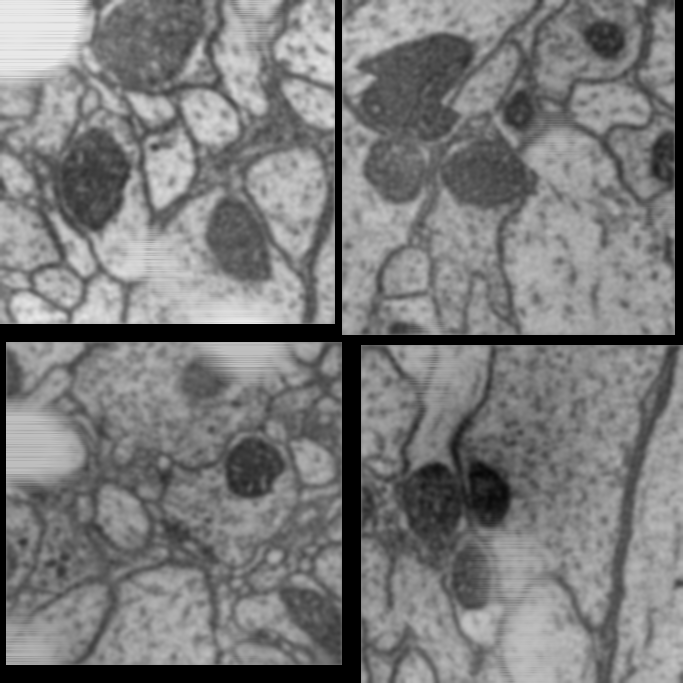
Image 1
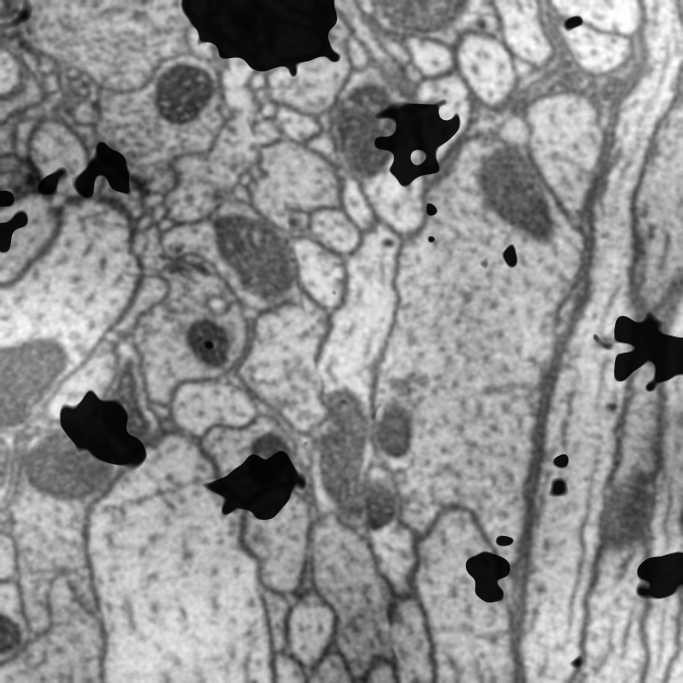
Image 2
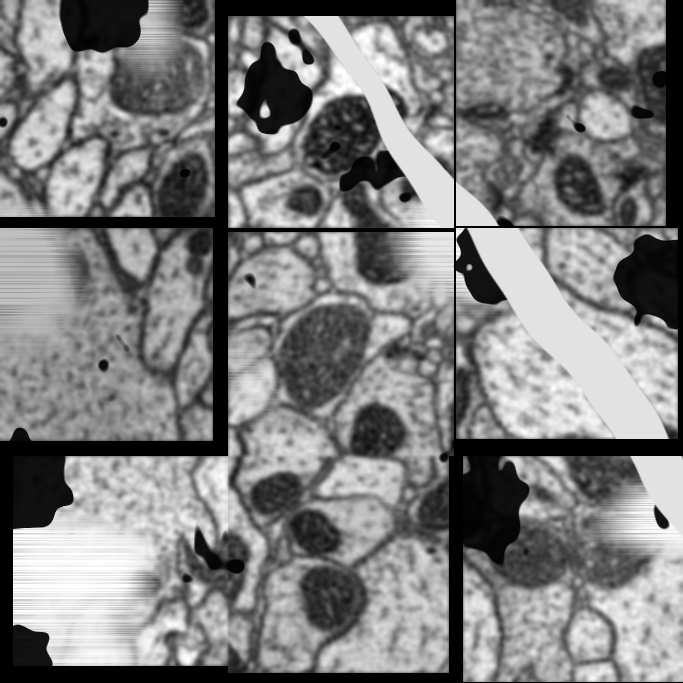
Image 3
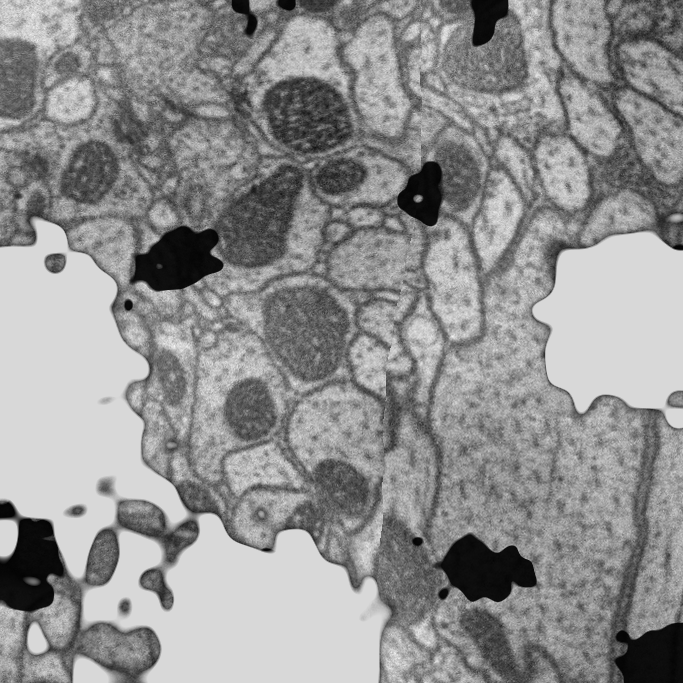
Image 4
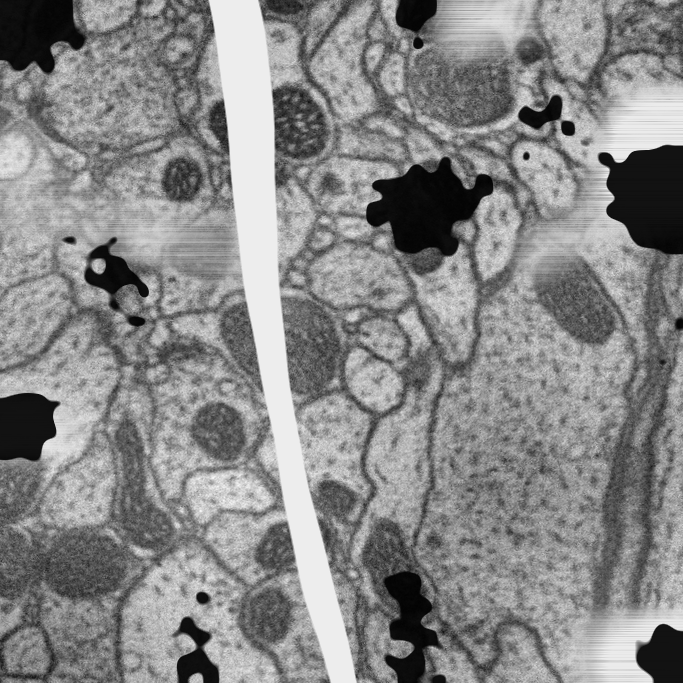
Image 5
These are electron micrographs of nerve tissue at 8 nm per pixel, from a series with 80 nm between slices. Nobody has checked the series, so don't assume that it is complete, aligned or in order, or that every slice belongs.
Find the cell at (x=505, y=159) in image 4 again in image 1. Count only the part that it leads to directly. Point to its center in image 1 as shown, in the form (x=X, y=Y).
(x=156, y=111)

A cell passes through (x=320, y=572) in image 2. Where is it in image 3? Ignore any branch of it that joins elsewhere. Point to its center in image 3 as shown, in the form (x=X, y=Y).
(x=225, y=612)

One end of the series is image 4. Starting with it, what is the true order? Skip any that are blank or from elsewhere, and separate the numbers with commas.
4, 3, 5, 2, 1

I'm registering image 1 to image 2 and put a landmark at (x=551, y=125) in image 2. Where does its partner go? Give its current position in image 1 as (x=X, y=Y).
(x=277, y=186)

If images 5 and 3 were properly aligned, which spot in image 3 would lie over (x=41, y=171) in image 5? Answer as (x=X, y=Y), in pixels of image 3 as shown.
(x=575, y=138)

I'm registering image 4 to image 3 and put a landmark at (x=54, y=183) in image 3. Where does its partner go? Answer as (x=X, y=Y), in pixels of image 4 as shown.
(x=575, y=161)

